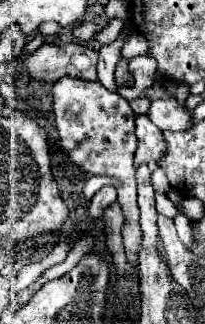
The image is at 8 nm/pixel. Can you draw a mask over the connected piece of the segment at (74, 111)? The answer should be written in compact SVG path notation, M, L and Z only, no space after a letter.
M63 76L53 84L53 112L59 132L59 146L67 154L71 164L85 174L109 176L117 180L117 202L121 204L125 216L123 246L127 252L127 260L133 266L133 280L137 280L137 248L141 248L141 228L137 206L137 178L133 164L133 154L137 148L135 114L123 96L109 92L99 82L87 84L85 80L71 76Z

